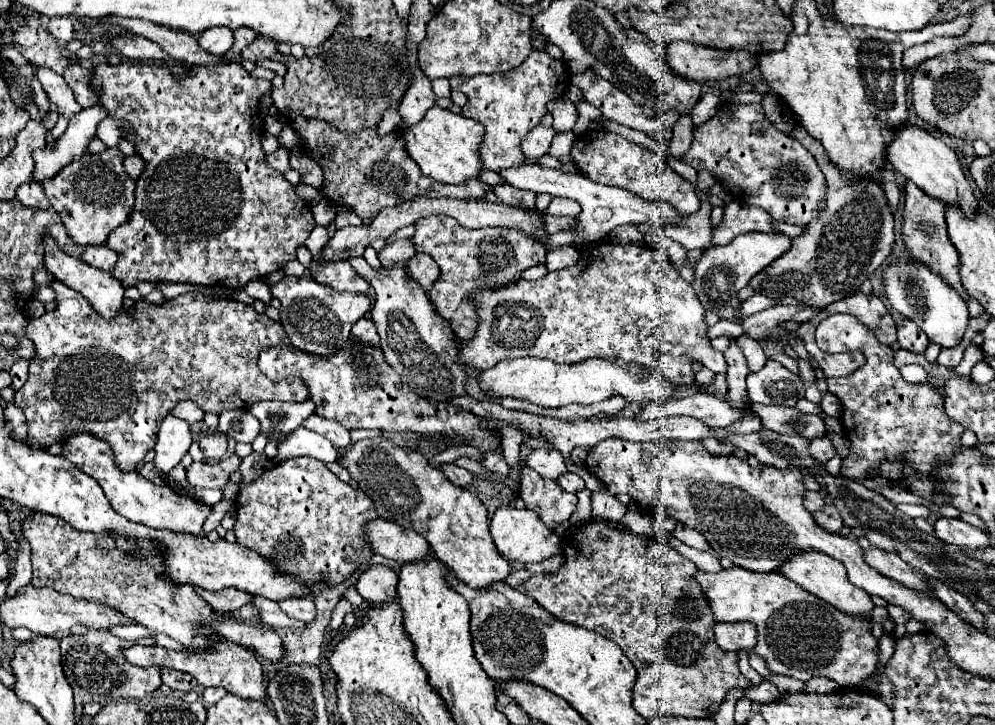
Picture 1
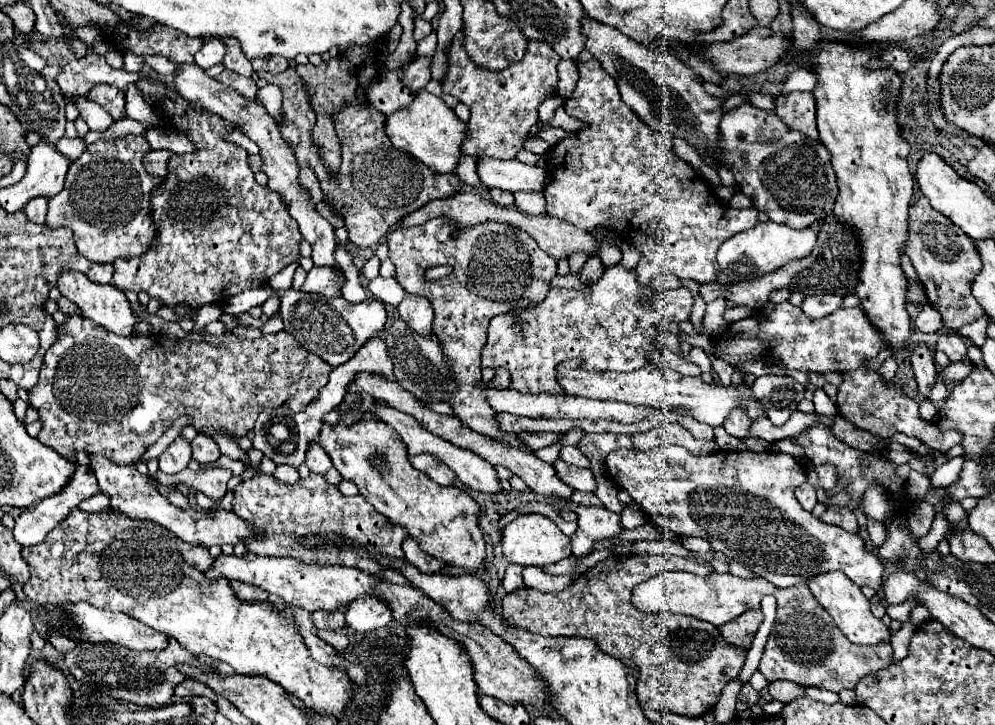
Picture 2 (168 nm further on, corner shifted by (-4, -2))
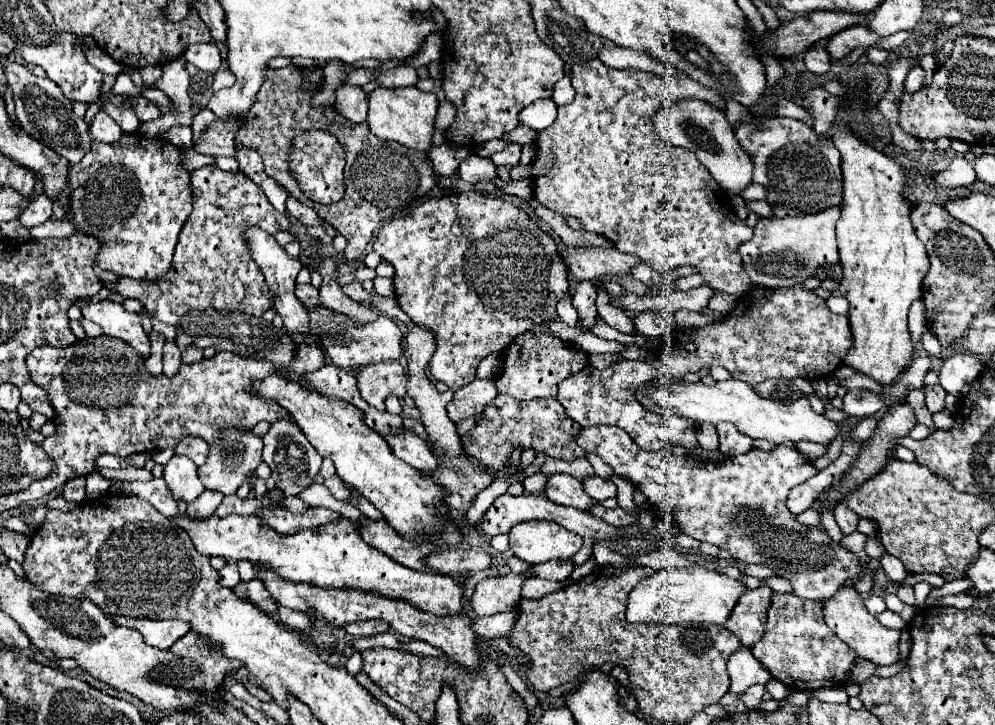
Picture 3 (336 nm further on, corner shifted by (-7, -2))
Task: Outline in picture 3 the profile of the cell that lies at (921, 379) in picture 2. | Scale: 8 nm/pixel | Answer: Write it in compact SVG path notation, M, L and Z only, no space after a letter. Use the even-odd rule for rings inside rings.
M925 385L923 387L923 393L925 393L925 403L927 403L927 409L931 413L937 413L937 411L943 411L945 409L945 391L943 387L939 385Z

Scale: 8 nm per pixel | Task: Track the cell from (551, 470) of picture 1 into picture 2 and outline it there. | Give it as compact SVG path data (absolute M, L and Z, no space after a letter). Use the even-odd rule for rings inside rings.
M556 459L552 465L554 465L558 477L564 483L568 483L570 487L574 487L578 491L588 491L588 493L596 491L596 479L594 479L594 473L590 469L580 469L580 467L568 465L562 459Z

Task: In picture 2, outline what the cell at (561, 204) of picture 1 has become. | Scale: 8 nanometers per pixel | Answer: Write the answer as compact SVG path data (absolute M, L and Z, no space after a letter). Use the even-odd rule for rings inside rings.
M596 59L578 63L578 73L580 73L580 79L578 79L576 89L572 91L572 95L564 101L564 109L566 109L566 113L568 113L570 117L576 117L576 119L580 119L582 123L586 123L586 127L582 127L580 131L568 133L568 137L564 137L562 141L558 141L558 143L556 143L552 149L548 149L548 153L546 153L546 157L550 159L550 161L546 163L548 175L550 175L550 183L548 183L548 187L544 189L548 215L558 217L558 219L564 219L564 221L568 221L568 223L572 223L572 225L576 225L576 227L580 227L580 229L584 229L584 231L592 231L592 229L596 229L596 227L610 229L610 231L614 231L616 235L620 235L622 241L632 243L632 245L636 247L636 251L642 253L642 257L640 257L640 261L638 261L638 265L636 265L636 273L638 273L636 277L638 277L638 283L640 283L640 289L642 289L642 295L640 295L638 301L640 301L642 305L644 305L644 299L650 299L650 297L652 297L650 281L652 281L656 275L660 275L660 273L672 273L672 275L676 275L678 279L692 279L692 281L696 281L696 283L712 283L712 281L716 281L716 277L718 277L716 251L720 249L720 245L722 245L726 239L734 237L734 235L740 233L740 231L746 231L746 229L754 227L754 225L758 223L758 211L756 211L754 207L752 207L752 209L734 209L734 211L732 211L730 207L722 205L722 201L718 199L718 195L714 193L714 189L710 187L710 183L708 183L698 171L694 171L686 161L682 161L682 159L674 153L672 137L668 137L668 135L664 135L664 133L658 133L658 131L650 129L644 121L640 121L640 119L634 115L634 111L632 111L630 107L626 107L626 103L622 101L620 91L618 91L618 87L616 87L616 81L602 69L602 65L600 65Z

